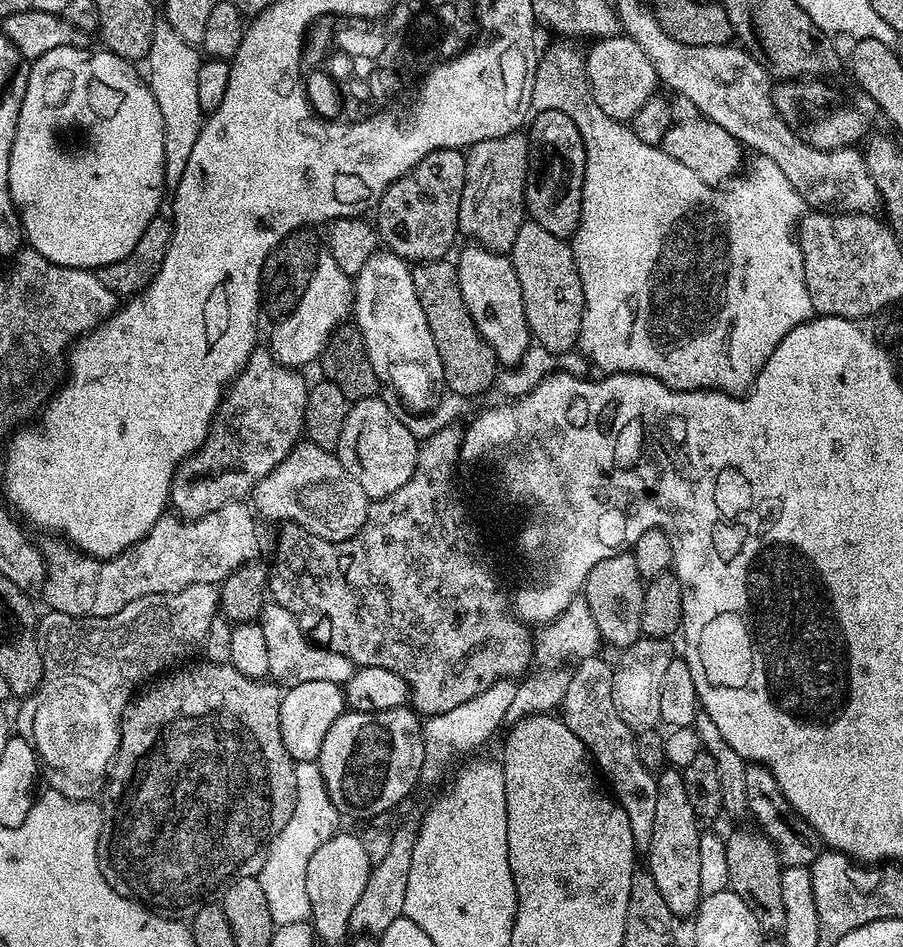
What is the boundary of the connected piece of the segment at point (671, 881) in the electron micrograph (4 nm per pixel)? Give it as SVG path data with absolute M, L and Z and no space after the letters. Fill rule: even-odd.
M668 766L658 776L658 802L654 814L654 834L650 841L652 854L647 871L654 878L666 906L677 918L691 917L700 907L702 899L702 862L700 861L700 837L702 828L694 806L690 806L690 794L686 794L684 773Z

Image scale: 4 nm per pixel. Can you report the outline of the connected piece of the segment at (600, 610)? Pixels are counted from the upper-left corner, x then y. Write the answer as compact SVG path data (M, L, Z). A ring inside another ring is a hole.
M616 554L610 562L594 566L594 570L584 581L583 591L592 592L591 611L594 613L596 629L600 631L601 641L605 645L613 644L618 650L625 650L631 649L636 639L641 639L643 626L641 609L636 605L641 603L645 589L632 554ZM624 604L634 604L634 608L624 608Z

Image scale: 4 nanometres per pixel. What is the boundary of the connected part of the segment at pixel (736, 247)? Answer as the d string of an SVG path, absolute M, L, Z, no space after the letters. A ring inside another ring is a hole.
M607 114L596 116L596 124L588 124L588 128L584 128L584 132L588 132L588 144L586 148L592 148L592 156L586 155L587 170L585 172L584 189L588 191L588 204L582 202L580 207L580 226L578 236L588 236L588 244L592 244L592 240L608 240L608 244L624 244L624 252L628 252L628 256L620 256L620 260L596 260L596 264L600 264L600 268L592 268L592 272L612 272L612 276L616 276L616 280L620 280L620 284L624 284L624 280L636 280L636 276L644 276L644 288L648 288L648 316L644 316L644 328L648 328L648 344L652 344L652 352L656 352L656 356L660 356L660 360L664 360L664 364L668 364L668 368L672 368L672 372L680 372L680 376L676 376L677 392L698 392L701 390L715 390L717 392L725 392L727 394L744 394L755 385L757 376L763 370L764 364L777 347L782 342L782 338L786 338L786 334L790 334L792 330L799 327L800 324L807 323L813 319L814 301L808 287L804 281L804 259L800 253L800 246L797 237L793 235L797 231L798 221L805 215L806 205L802 197L794 190L794 186L790 186L790 182L786 182L786 178L781 172L773 171L769 180L744 180L741 184L733 183L733 188L725 187L725 192L717 191L714 195L714 203L712 208L680 208L680 196L676 196L676 188L680 188L680 168L676 168L677 160L672 160L659 147L651 148L653 145L647 140L640 140L633 132L631 127L625 126L623 123L611 120ZM680 216L696 216L696 220L680 220Z

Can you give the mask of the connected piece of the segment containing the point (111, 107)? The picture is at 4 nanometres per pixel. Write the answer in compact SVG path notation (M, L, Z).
M55 48L50 50L44 56L41 56L39 60L35 61L31 65L28 72L28 89L26 94L22 98L22 106L20 107L20 113L18 114L18 122L16 123L16 137L12 143L12 159L8 162L8 191L13 205L24 215L24 224L22 220L22 232L29 240L31 251L35 252L37 256L41 256L44 260L48 260L51 264L56 264L59 268L79 268L81 270L99 270L107 268L109 264L117 264L122 259L122 251L120 252L120 232L132 232L131 234L139 234L143 232L144 228L149 224L153 218L161 211L160 208L160 195L165 195L166 189L164 187L164 145L165 145L165 133L163 116L159 110L159 104L155 100L154 94L151 92L149 86L143 79L140 80L136 77L136 72L129 61L122 59L120 56L114 56L111 54L103 54L104 56L91 56L91 51L81 50L78 48Z

